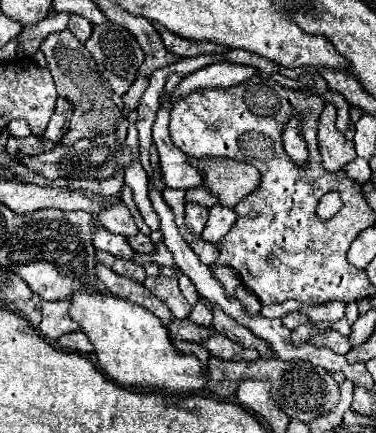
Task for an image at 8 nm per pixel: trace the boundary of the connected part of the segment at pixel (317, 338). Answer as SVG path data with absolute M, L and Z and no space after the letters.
M330 331L330 333L324 333L324 335L314 335L310 337L310 343L316 343L316 347L328 347L336 353L342 353L346 355L346 351L350 349L350 343L348 343L348 337L340 335L338 331Z

